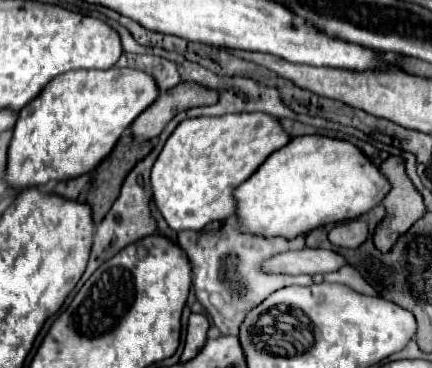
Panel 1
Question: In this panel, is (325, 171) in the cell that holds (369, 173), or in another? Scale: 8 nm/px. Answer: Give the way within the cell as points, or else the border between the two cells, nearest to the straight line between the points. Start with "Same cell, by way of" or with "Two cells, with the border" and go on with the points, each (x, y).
Same cell, by way of (347, 171)

